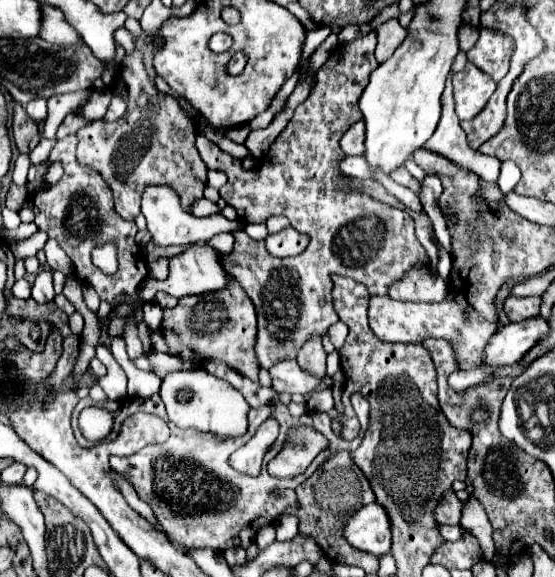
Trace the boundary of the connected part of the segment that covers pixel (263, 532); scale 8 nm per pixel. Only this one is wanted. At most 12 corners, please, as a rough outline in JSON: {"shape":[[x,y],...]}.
{"shape":[[273,525],[257,532],[255,542],[260,550],[276,540]]}

